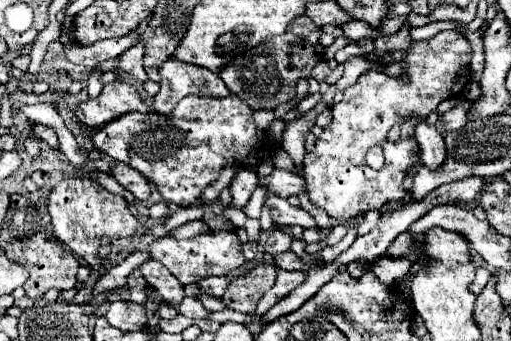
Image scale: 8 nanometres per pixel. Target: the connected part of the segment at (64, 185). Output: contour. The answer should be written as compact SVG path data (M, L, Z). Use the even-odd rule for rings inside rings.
M67 178L57 185L49 196L49 214L53 220L55 236L75 256L81 256L93 270L99 270L97 258L99 246L107 246L113 240L129 238L137 230L137 218L131 214L123 196L111 194L89 178Z

